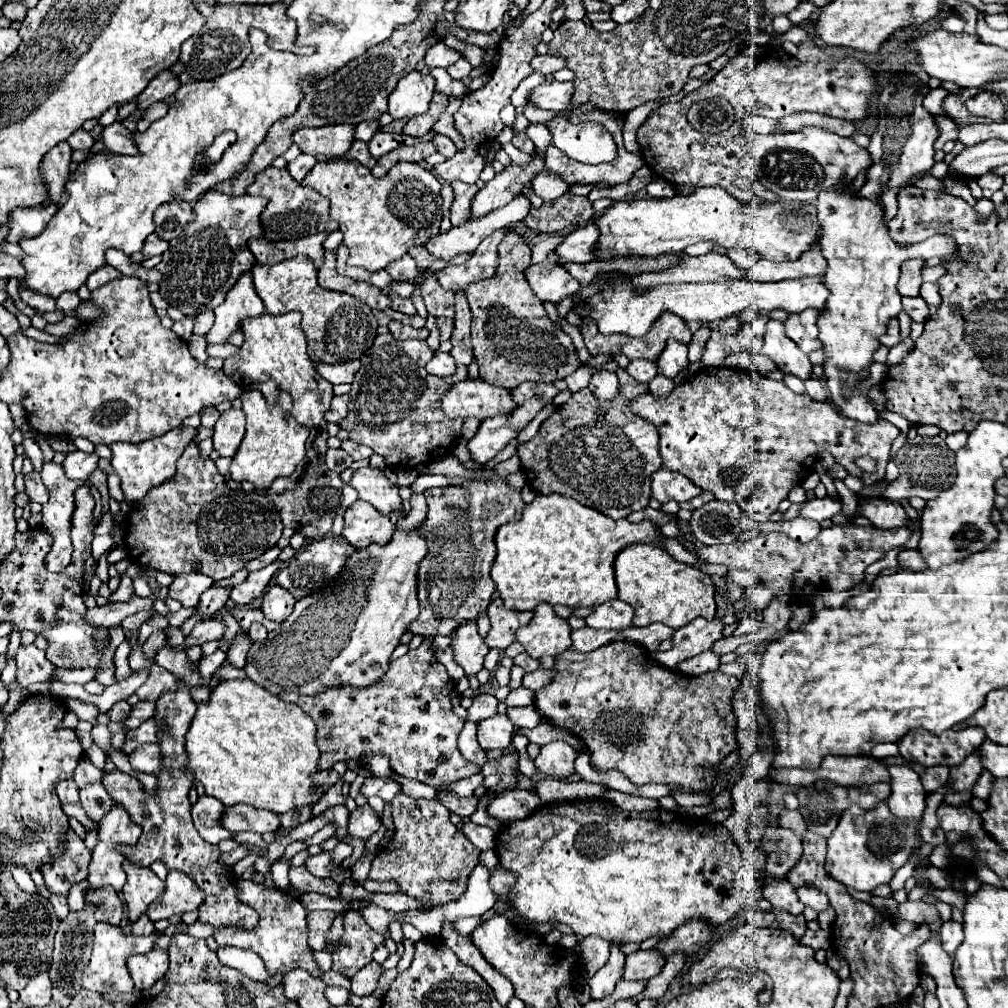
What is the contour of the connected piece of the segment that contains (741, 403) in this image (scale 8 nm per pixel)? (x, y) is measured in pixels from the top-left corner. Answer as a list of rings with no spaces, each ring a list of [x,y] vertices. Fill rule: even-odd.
[[[703,367],[693,377],[685,379],[681,387],[675,387],[667,399],[655,399],[651,393],[645,393],[633,401],[631,411],[657,427],[661,435],[659,453],[665,469],[679,471],[697,487],[713,493],[721,501],[735,501],[753,521],[759,523],[767,521],[777,511],[787,493],[809,475],[809,469],[813,469],[813,463],[817,461],[819,449],[829,451],[835,461],[843,465],[851,475],[857,475],[865,485],[871,485],[885,477],[891,443],[899,437],[899,429],[883,417],[879,417],[873,425],[849,421],[831,403],[819,403],[807,393],[797,395],[783,381],[761,377],[757,371],[749,369]],[[861,455],[869,455],[877,461],[877,473],[863,473],[855,465],[855,457]]]

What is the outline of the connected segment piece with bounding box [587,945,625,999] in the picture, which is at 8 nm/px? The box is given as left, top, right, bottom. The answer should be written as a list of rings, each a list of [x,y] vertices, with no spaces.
[[[611,945],[611,957],[603,969],[599,969],[591,979],[587,979],[587,985],[591,987],[591,997],[607,997],[613,993],[617,981],[623,975],[623,963],[625,953],[619,949],[619,945]]]

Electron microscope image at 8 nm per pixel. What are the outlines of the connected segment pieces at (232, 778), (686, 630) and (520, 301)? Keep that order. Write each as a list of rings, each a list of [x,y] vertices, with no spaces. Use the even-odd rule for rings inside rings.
[[[249,679],[221,681],[211,689],[211,697],[197,705],[197,713],[185,735],[187,771],[193,773],[195,781],[205,785],[205,793],[217,797],[225,805],[247,803],[257,809],[269,809],[285,813],[301,805],[315,803],[321,793],[311,793],[309,775],[317,771],[317,741],[313,719],[293,703],[281,701],[279,695],[255,685]]]
[[[697,617],[689,625],[677,629],[673,633],[673,649],[671,651],[665,651],[665,653],[657,651],[657,653],[653,653],[653,659],[657,663],[661,663],[663,667],[675,669],[681,661],[711,649],[711,645],[721,637],[723,637],[721,619],[709,621],[709,619]]]
[[[509,229],[499,243],[499,265],[495,277],[473,283],[465,289],[473,313],[471,343],[475,361],[479,363],[479,377],[509,391],[523,381],[553,383],[581,367],[571,337],[555,329],[543,309],[541,299],[537,299],[529,289],[523,275],[529,265],[531,247],[519,233]]]

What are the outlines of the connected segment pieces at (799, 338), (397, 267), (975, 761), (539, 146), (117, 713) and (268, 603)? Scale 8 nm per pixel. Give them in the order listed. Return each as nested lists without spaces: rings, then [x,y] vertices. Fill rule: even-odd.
[[[805,309],[805,313],[793,313],[785,321],[787,337],[793,339],[803,353],[821,349],[821,341],[817,337],[817,315],[817,309]]]
[[[405,255],[403,259],[391,263],[385,267],[385,271],[393,277],[393,281],[407,281],[407,283],[415,283],[415,279],[419,277],[419,269],[417,263],[413,261],[411,255]]]
[[[973,751],[959,767],[951,769],[949,783],[951,783],[953,791],[971,791],[971,787],[973,787],[975,781],[979,779],[981,771],[983,771],[981,753],[979,753],[979,751]]]
[[[529,124],[525,129],[525,133],[533,141],[535,152],[545,157],[546,149],[552,138],[549,129],[543,124]]]
[[[117,701],[117,703],[107,711],[107,715],[109,715],[111,721],[123,721],[123,719],[127,717],[129,709],[131,709],[131,705],[129,705],[127,701]]]
[[[271,585],[267,589],[267,593],[263,595],[263,603],[261,603],[261,611],[267,619],[273,619],[273,621],[285,621],[291,613],[295,605],[295,599],[291,597],[289,591],[285,591],[283,587],[279,585]]]

